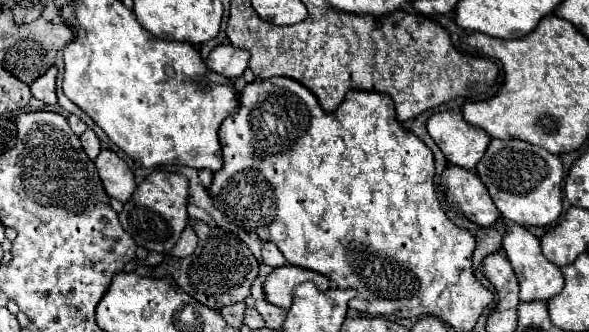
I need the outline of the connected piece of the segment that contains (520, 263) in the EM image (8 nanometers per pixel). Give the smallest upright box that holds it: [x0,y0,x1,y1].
[502,224,564,302]

